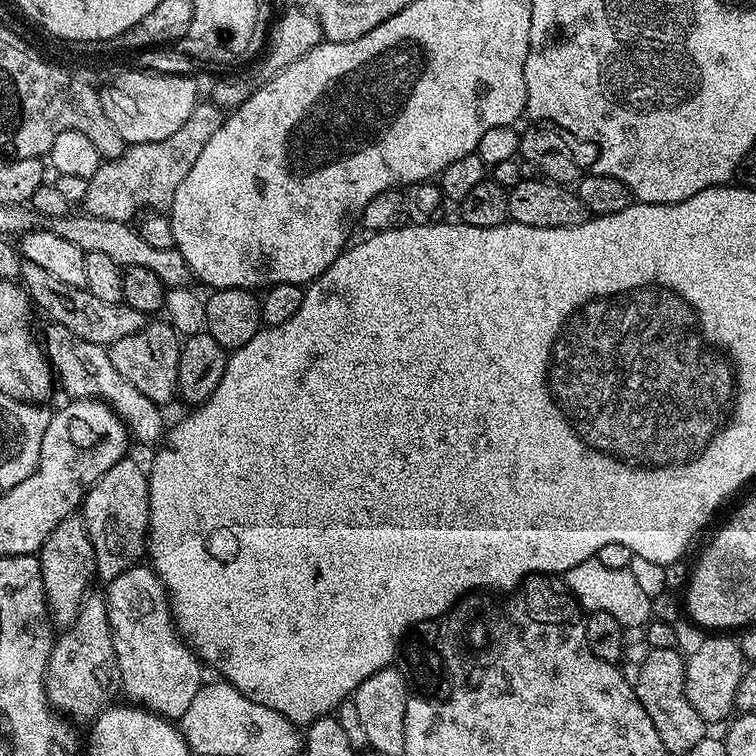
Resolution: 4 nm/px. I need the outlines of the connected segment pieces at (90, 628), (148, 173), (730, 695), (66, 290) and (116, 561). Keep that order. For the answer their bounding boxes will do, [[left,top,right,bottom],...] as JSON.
[[44,596,122,722],[83,103,225,222],[684,635,746,722],[18,259,145,346],[82,458,148,582]]

